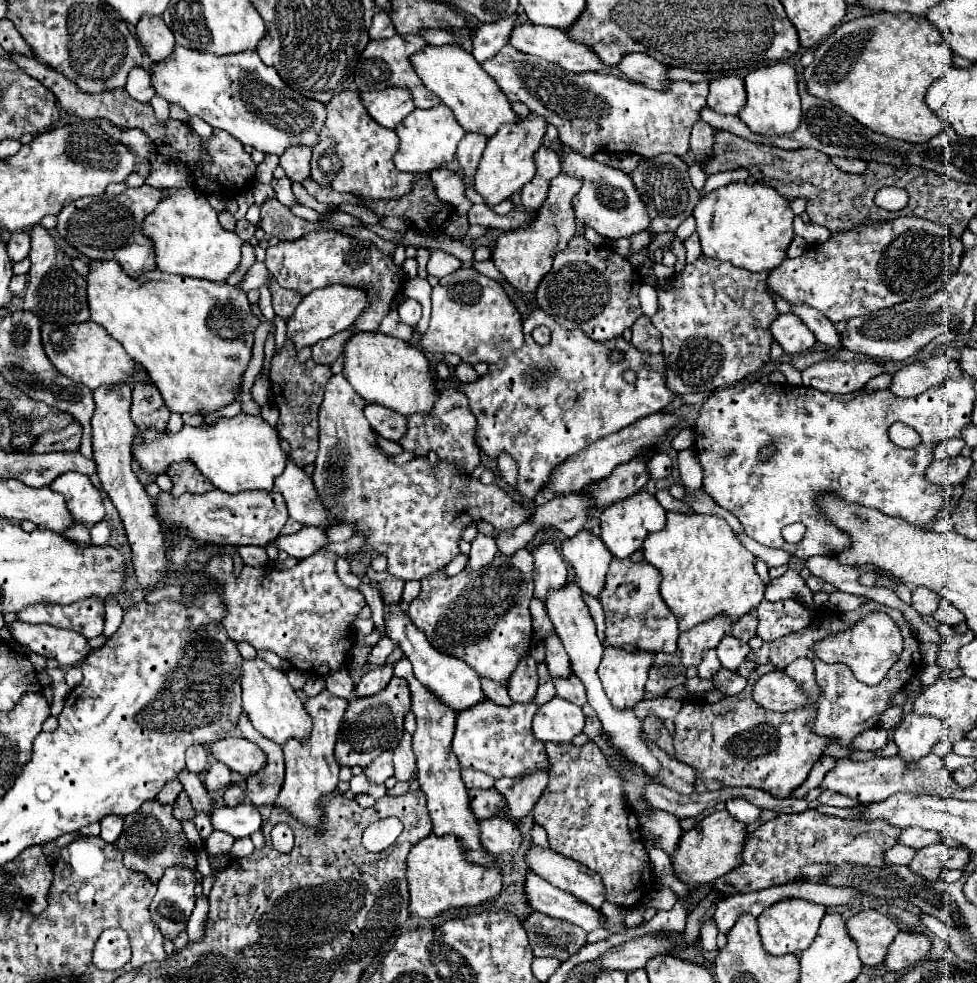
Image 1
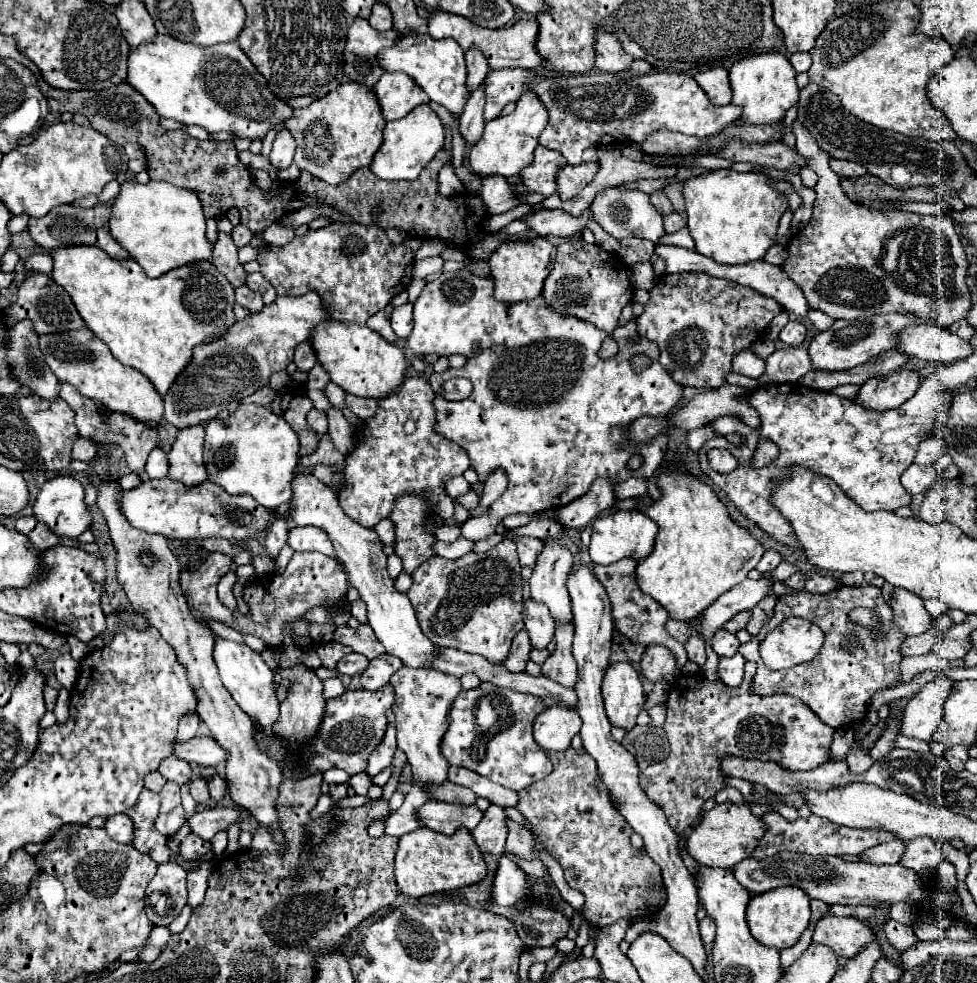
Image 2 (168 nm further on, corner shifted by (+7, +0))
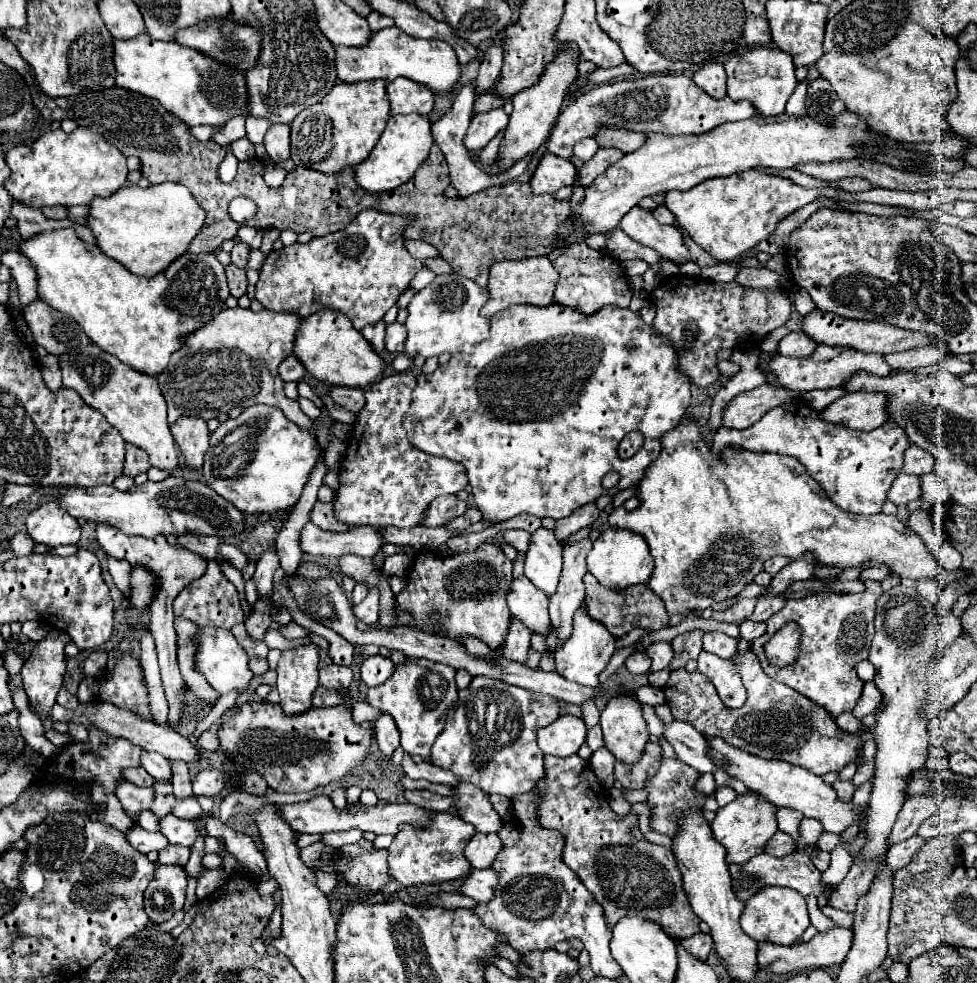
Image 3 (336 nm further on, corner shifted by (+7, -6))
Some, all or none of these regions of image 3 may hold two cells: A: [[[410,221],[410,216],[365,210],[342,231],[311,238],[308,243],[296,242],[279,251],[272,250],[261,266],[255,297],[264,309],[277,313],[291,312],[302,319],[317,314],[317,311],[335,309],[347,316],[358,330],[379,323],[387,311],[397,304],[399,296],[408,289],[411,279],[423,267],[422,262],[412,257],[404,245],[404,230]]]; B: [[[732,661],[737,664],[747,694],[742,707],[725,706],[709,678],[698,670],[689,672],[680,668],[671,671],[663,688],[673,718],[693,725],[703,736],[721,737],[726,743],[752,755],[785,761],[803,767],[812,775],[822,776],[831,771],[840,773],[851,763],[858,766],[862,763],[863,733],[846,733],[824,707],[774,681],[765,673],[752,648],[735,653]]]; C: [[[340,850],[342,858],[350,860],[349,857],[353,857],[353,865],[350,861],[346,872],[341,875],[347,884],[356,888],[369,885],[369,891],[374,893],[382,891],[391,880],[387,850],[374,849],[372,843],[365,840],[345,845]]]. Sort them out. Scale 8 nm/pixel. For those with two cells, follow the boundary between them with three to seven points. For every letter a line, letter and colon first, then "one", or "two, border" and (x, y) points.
A: one
B: one
C: one

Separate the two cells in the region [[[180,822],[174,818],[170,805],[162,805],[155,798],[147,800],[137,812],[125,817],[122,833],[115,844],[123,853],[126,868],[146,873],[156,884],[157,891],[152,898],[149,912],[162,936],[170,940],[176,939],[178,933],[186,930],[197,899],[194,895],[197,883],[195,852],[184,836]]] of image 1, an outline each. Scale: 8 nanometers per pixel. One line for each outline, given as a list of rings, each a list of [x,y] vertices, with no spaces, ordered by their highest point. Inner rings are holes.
[[[157,799],[147,800],[135,813],[125,817],[122,833],[116,841],[116,847],[123,853],[123,863],[126,868],[146,873],[153,883],[158,883],[168,867],[182,865],[195,870],[197,863],[195,852],[181,830],[181,821],[175,819],[173,808],[162,805]]]
[[[174,865],[168,867],[158,883],[149,912],[160,928],[162,936],[176,939],[178,933],[186,930],[187,921],[195,907],[196,871]]]

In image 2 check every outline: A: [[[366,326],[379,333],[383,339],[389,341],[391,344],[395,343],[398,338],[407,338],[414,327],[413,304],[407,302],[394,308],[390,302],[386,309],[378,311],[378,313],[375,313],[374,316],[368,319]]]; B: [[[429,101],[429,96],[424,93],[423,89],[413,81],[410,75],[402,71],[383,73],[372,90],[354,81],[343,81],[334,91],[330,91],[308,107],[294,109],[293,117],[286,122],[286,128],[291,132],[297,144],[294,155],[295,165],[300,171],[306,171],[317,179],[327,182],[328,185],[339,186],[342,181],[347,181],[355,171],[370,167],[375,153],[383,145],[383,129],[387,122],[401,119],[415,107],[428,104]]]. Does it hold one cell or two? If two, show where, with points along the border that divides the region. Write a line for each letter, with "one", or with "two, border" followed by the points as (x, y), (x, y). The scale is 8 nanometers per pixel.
A: two, border (394, 308), (389, 320), (392, 330), (398, 337)
B: two, border (372, 90), (371, 93), (379, 107), (379, 112), (388, 121)

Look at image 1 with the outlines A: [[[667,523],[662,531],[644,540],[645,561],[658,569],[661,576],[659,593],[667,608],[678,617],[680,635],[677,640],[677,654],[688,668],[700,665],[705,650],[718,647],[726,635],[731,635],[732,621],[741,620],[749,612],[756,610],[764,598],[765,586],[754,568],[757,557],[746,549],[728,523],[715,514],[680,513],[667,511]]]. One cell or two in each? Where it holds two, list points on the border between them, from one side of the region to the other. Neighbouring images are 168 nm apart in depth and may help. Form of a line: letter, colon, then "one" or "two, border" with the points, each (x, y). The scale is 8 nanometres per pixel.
A: two, border (731, 621), (725, 614), (719, 614), (680, 632)

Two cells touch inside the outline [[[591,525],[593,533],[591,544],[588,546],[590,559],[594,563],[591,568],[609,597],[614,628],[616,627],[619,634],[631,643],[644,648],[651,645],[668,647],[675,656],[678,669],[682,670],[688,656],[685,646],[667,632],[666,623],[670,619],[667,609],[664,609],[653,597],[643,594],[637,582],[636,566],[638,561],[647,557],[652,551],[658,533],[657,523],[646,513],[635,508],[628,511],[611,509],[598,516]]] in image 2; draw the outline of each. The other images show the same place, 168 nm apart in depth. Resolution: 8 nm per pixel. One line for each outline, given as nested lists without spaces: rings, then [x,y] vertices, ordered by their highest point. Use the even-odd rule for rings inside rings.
[[[638,508],[628,511],[611,509],[598,516],[591,525],[593,533],[588,546],[590,559],[592,563],[604,566],[624,558],[633,559],[635,562],[644,559],[652,551],[658,533],[657,523]]]
[[[624,558],[616,563],[611,563],[611,565],[594,564],[591,568],[595,572],[597,580],[602,583],[609,597],[614,628],[617,628],[619,634],[622,634],[631,643],[641,645],[644,648],[650,647],[651,645],[668,647],[673,652],[673,656],[675,656],[678,669],[682,670],[688,660],[685,646],[678,643],[667,632],[666,623],[670,619],[667,609],[664,609],[653,597],[643,594],[643,591],[641,591],[639,582],[637,582],[637,565],[638,562],[635,562],[635,560]]]

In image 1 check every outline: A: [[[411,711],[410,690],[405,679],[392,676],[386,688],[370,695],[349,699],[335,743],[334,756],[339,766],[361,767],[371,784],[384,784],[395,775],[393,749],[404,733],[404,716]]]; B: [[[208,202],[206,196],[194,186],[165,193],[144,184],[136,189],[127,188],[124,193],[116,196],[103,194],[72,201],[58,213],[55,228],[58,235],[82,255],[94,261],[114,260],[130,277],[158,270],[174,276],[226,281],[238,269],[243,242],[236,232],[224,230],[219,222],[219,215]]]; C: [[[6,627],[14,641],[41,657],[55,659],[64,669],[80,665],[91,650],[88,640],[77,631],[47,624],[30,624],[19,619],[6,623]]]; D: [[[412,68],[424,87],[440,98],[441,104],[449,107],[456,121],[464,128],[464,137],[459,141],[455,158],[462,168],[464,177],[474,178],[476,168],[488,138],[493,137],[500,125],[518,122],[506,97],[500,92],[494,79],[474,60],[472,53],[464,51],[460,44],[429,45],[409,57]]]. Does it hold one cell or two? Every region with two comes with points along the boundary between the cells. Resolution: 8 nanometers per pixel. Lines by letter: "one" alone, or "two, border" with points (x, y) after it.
A: two, border (392, 750), (384, 750), (363, 769)
B: two, border (166, 193), (141, 221), (140, 225), (141, 233), (149, 240), (153, 250), (155, 269)
C: one
D: two, border (464, 131), (480, 131), (488, 137)

